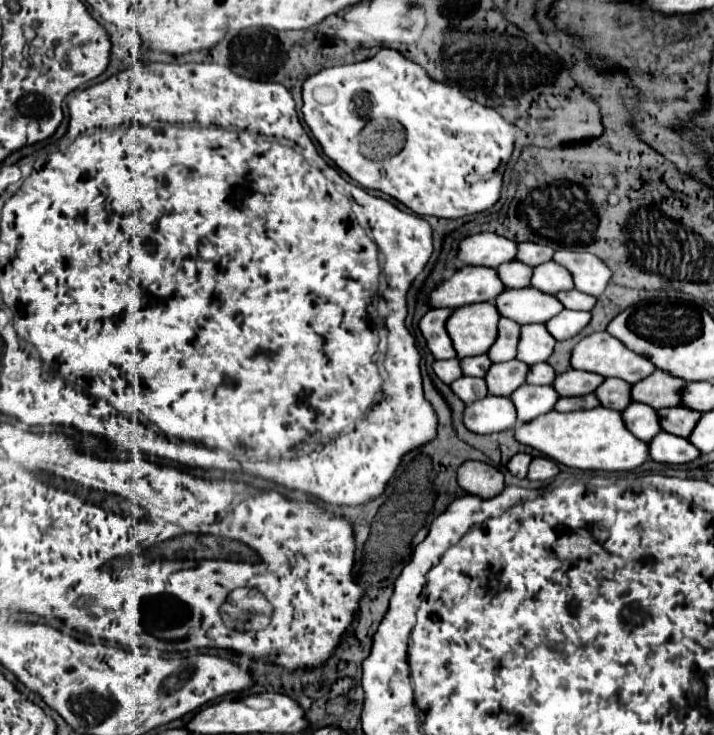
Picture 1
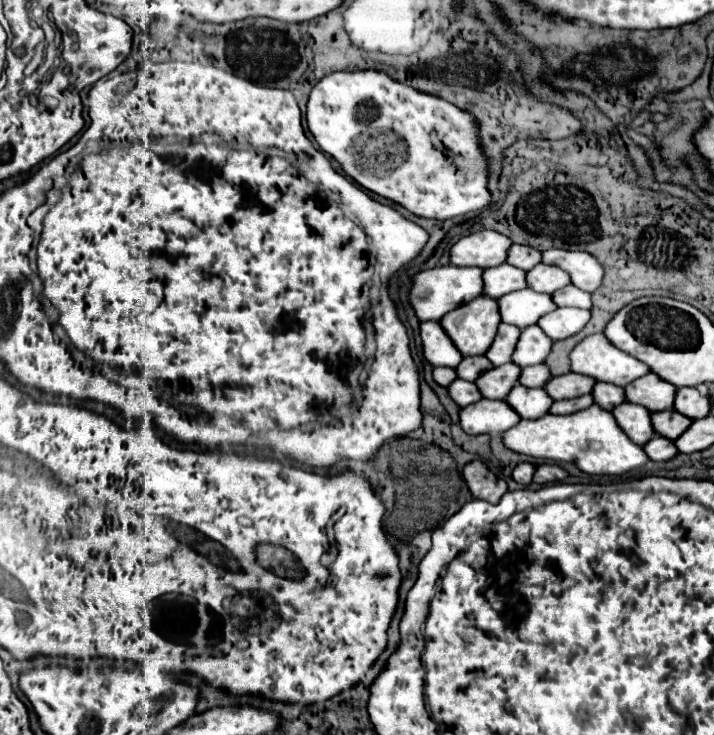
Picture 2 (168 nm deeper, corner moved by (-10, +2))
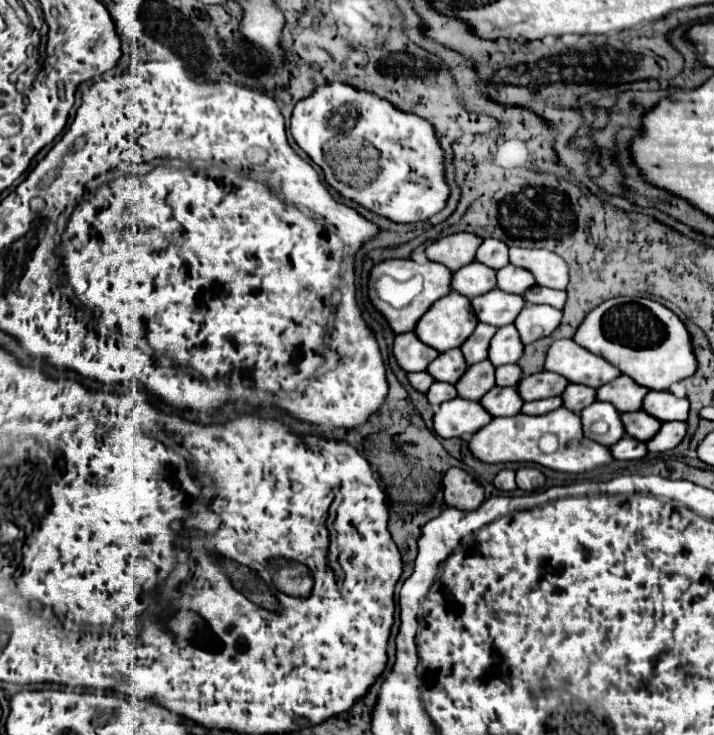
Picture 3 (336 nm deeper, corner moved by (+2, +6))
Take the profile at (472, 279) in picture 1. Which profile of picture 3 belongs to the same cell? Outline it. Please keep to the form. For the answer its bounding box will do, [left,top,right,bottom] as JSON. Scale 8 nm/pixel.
[368,260,452,334]

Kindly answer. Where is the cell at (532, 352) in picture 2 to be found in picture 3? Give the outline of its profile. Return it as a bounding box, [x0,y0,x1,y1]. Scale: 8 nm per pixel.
[488,324,524,366]

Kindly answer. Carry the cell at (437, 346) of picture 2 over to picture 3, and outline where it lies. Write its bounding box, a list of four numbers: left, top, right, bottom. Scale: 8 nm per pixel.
[394,332,440,372]

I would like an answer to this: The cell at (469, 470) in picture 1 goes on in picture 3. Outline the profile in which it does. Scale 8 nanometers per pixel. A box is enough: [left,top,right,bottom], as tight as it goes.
[444,468,484,510]

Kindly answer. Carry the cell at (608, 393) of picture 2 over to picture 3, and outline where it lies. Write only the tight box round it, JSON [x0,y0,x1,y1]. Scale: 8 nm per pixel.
[562,384,596,412]

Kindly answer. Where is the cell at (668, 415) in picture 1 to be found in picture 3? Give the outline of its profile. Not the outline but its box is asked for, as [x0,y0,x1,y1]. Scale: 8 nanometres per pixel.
[622,410,662,442]

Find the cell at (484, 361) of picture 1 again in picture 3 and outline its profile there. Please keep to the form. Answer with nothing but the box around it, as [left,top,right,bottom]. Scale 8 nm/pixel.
[426,348,468,384]

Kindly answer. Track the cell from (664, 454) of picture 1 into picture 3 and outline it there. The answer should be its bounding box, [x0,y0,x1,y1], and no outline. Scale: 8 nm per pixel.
[610,436,648,460]

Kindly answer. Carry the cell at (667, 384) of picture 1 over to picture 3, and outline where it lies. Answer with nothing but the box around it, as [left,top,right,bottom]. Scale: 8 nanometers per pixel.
[598,374,648,412]

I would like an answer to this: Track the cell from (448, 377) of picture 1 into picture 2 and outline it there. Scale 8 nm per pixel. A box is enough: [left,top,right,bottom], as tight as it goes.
[432,368,456,388]

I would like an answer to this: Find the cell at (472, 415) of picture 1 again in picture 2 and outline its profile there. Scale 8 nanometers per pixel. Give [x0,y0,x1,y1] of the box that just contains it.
[460,398,520,436]

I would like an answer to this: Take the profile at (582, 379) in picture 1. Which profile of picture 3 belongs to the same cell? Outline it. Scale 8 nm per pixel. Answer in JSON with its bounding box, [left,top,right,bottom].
[518,370,568,402]

